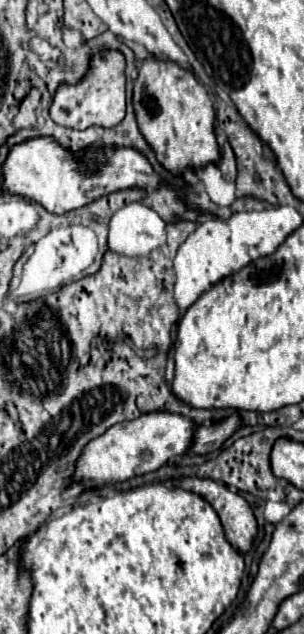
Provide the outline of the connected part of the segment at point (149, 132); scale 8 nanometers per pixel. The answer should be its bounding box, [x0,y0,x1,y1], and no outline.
[134,59,220,173]

